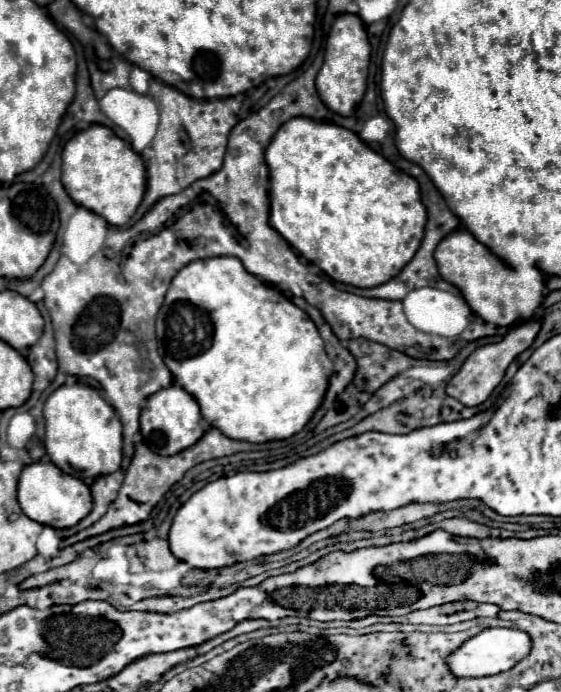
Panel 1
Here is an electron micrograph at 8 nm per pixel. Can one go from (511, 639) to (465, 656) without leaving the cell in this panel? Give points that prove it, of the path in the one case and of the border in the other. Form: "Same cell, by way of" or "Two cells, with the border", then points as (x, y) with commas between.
Same cell, by way of (466, 659)

